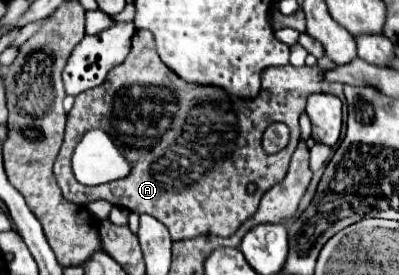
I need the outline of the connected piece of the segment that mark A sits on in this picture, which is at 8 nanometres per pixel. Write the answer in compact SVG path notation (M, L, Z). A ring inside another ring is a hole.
M135 30L131 38L131 52L127 54L125 62L109 70L101 86L85 90L75 98L75 104L67 114L65 138L59 156L55 160L53 174L57 178L63 196L69 202L87 206L93 200L107 200L111 204L127 208L129 212L149 214L167 226L173 240L195 238L201 234L231 236L247 218L255 214L261 196L271 186L275 186L285 178L291 154L299 144L299 114L303 114L305 110L307 96L323 90L321 88L323 74L325 72L319 66L295 68L287 64L287 66L265 68L261 74L261 92L255 98L245 100L245 98L231 96L217 86L189 84L181 80L157 56L153 34L149 34L147 30ZM273 122L287 124L291 140L281 152L265 154L265 150L261 148L261 136L265 128ZM91 128L105 130L113 138L117 148L133 162L133 172L127 178L101 186L83 186L73 178L71 154L79 138L85 134L85 130ZM249 184L257 186L253 194L247 194Z

